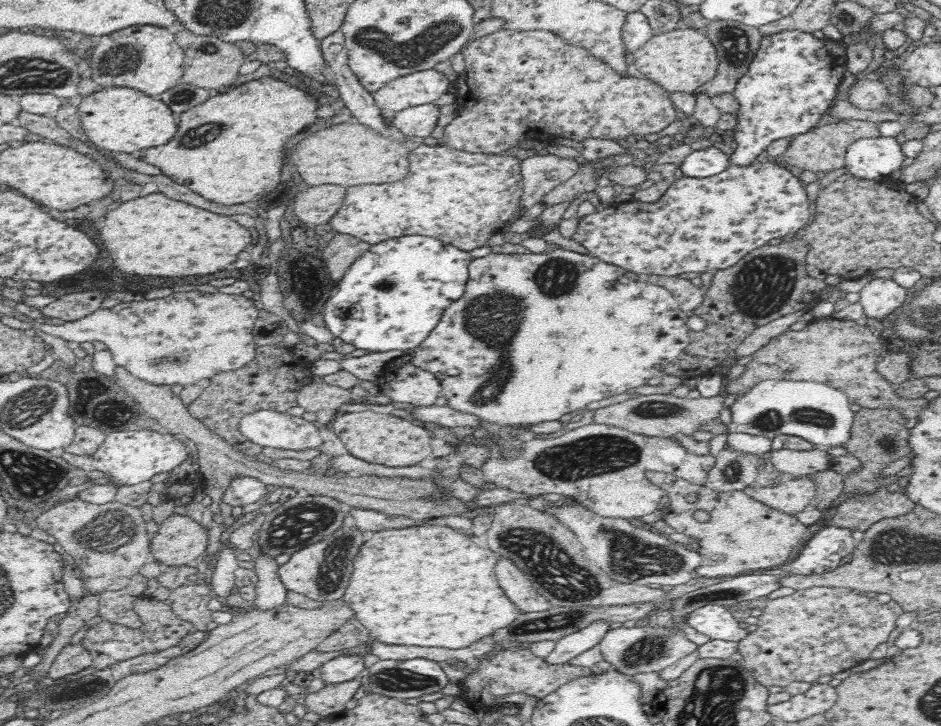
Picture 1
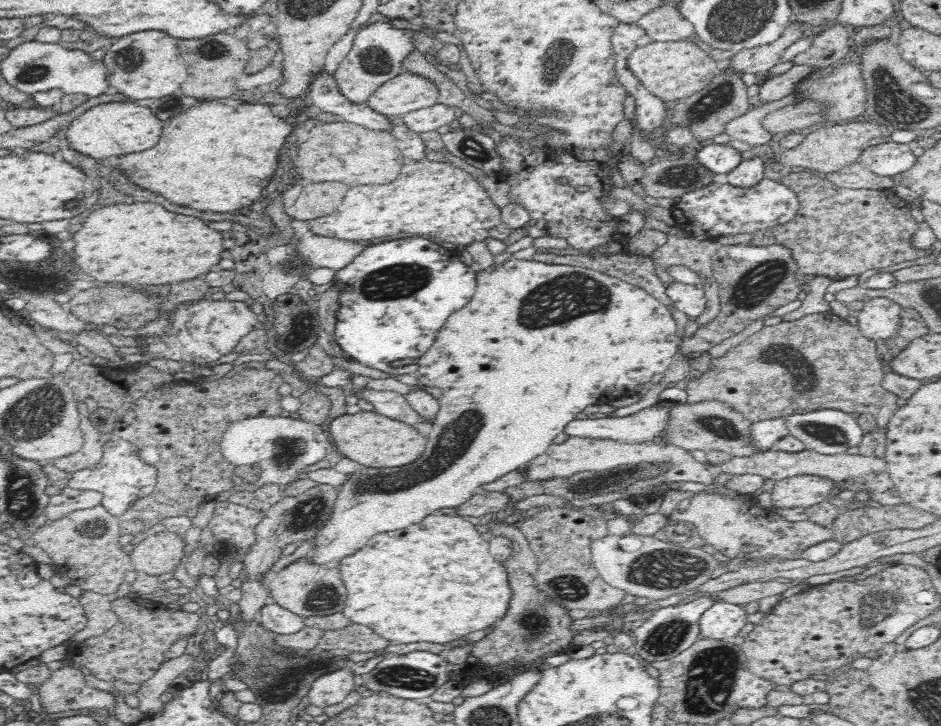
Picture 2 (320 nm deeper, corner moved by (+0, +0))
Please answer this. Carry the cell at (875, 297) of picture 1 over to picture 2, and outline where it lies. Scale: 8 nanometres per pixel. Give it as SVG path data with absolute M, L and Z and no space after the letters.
M874 298L865 302L858 314L858 328L867 339L885 341L894 338L901 318L900 305L886 298Z

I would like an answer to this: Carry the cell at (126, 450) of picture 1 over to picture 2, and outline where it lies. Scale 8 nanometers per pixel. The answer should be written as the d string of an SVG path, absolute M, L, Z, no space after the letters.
M110 438L102 442L101 459L92 467L69 474L67 486L76 490L94 491L102 496L101 507L107 515L121 516L134 504L137 498L148 496L155 491L156 469L138 457L134 444Z

